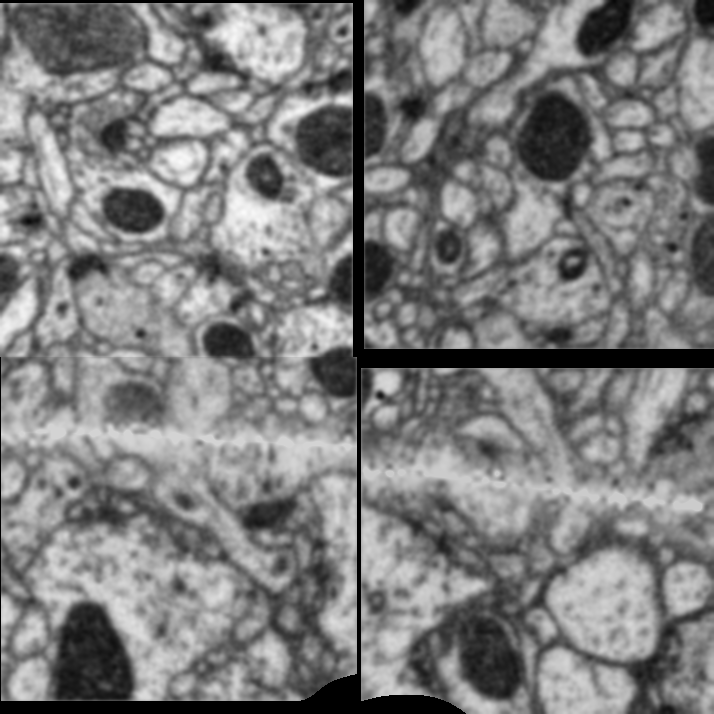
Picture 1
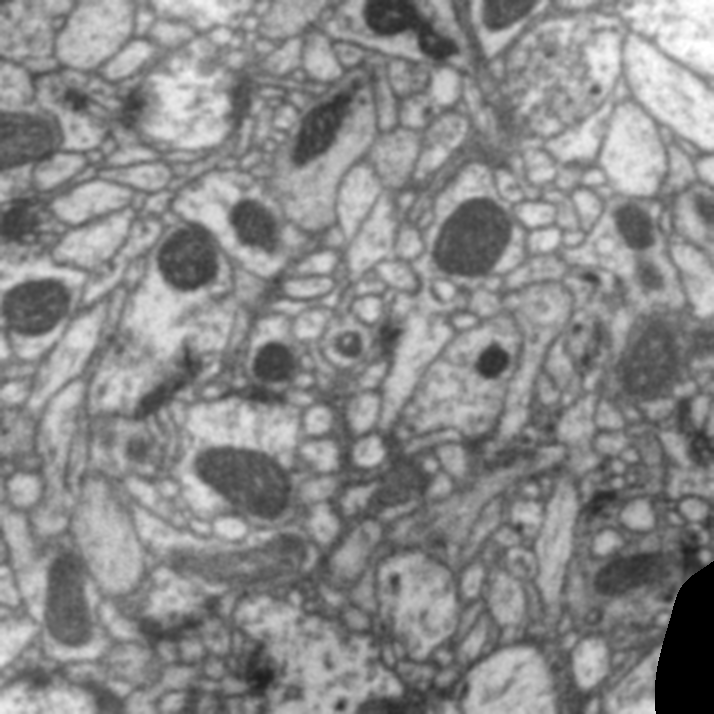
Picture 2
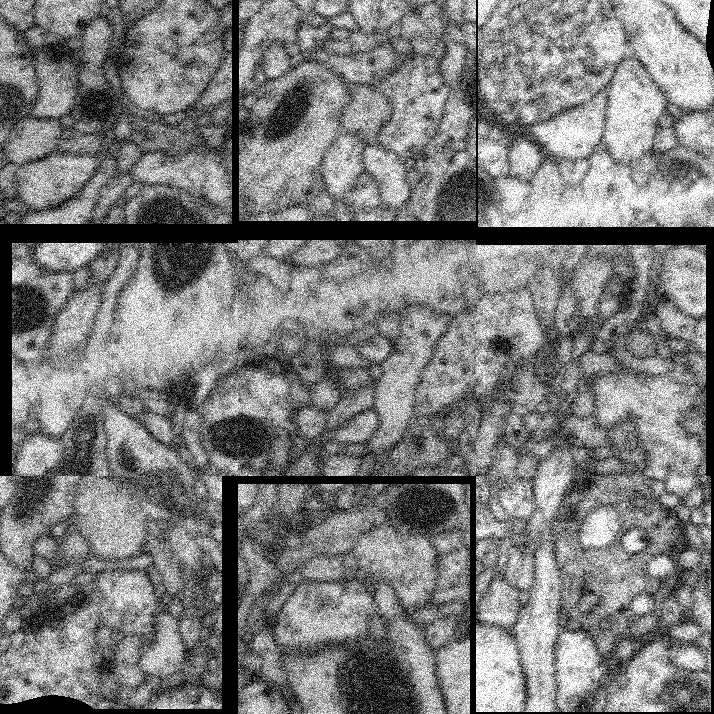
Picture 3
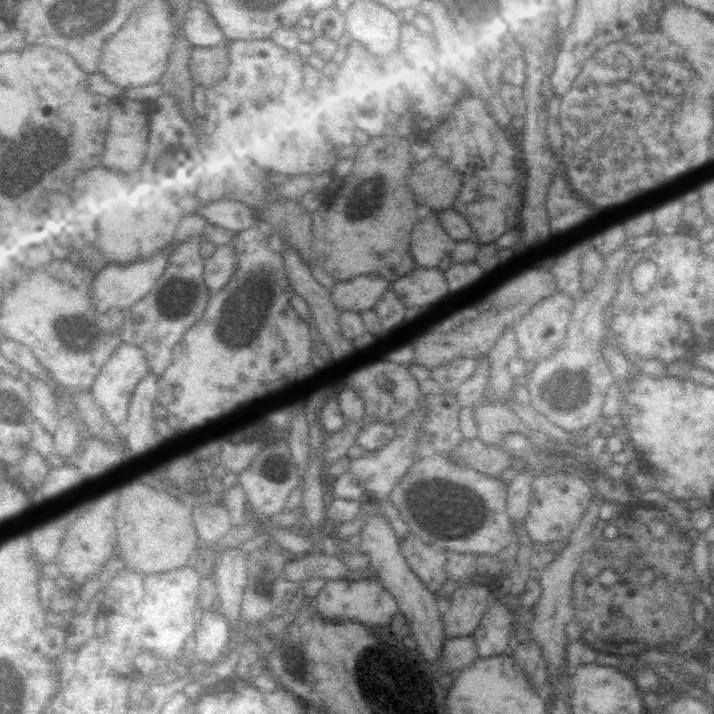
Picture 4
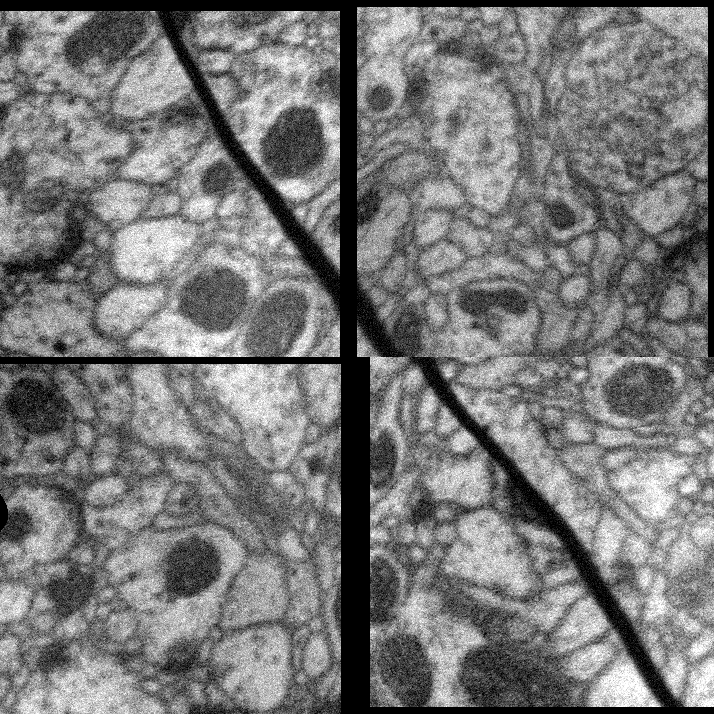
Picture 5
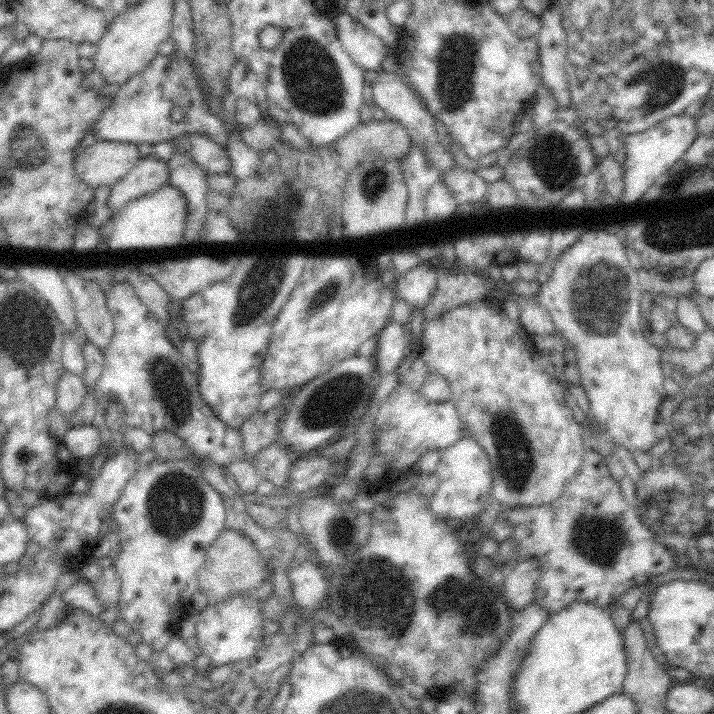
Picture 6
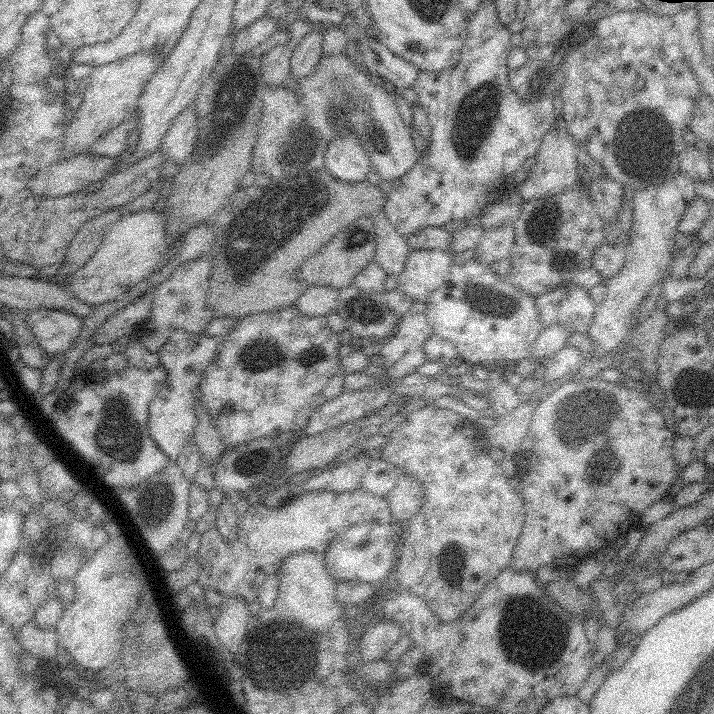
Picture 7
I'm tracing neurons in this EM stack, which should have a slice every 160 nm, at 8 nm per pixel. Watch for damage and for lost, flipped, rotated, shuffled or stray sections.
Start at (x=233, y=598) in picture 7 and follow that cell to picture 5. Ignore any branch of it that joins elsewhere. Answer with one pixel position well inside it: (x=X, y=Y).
(x=317, y=657)

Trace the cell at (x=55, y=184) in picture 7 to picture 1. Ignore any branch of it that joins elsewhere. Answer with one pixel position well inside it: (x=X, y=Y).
(x=145, y=78)

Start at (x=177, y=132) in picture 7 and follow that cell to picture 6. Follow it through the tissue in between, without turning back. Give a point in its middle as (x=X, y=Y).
(x=206, y=154)

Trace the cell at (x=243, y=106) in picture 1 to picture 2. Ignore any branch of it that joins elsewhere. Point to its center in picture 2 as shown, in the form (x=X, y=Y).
(x=152, y=177)

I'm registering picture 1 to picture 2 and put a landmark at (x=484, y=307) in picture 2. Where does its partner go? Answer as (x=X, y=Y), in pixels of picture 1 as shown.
(x=568, y=203)

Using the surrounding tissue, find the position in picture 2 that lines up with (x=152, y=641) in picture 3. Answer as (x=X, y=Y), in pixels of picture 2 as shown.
(x=164, y=700)

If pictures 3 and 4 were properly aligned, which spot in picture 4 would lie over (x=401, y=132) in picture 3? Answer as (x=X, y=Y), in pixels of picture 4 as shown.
(x=492, y=203)

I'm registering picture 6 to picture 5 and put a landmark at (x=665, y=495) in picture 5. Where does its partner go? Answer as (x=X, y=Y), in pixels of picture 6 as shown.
(x=638, y=423)

